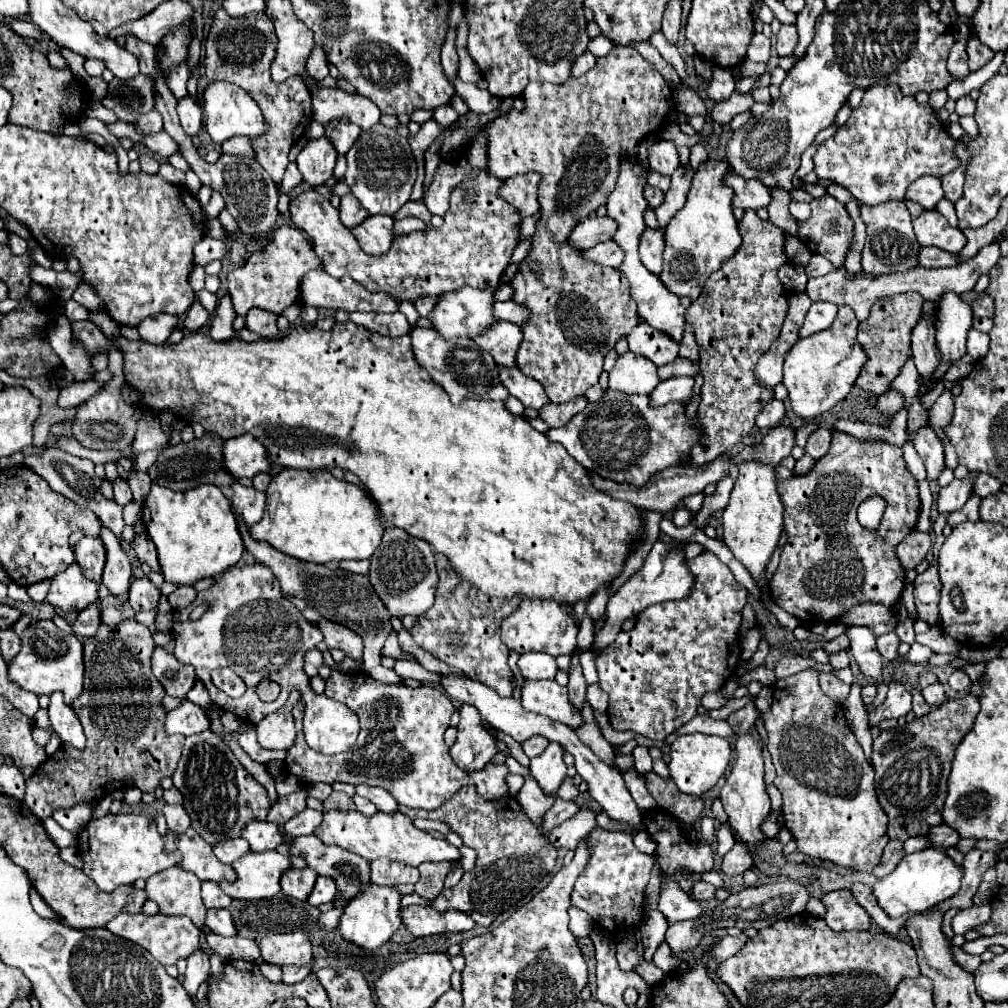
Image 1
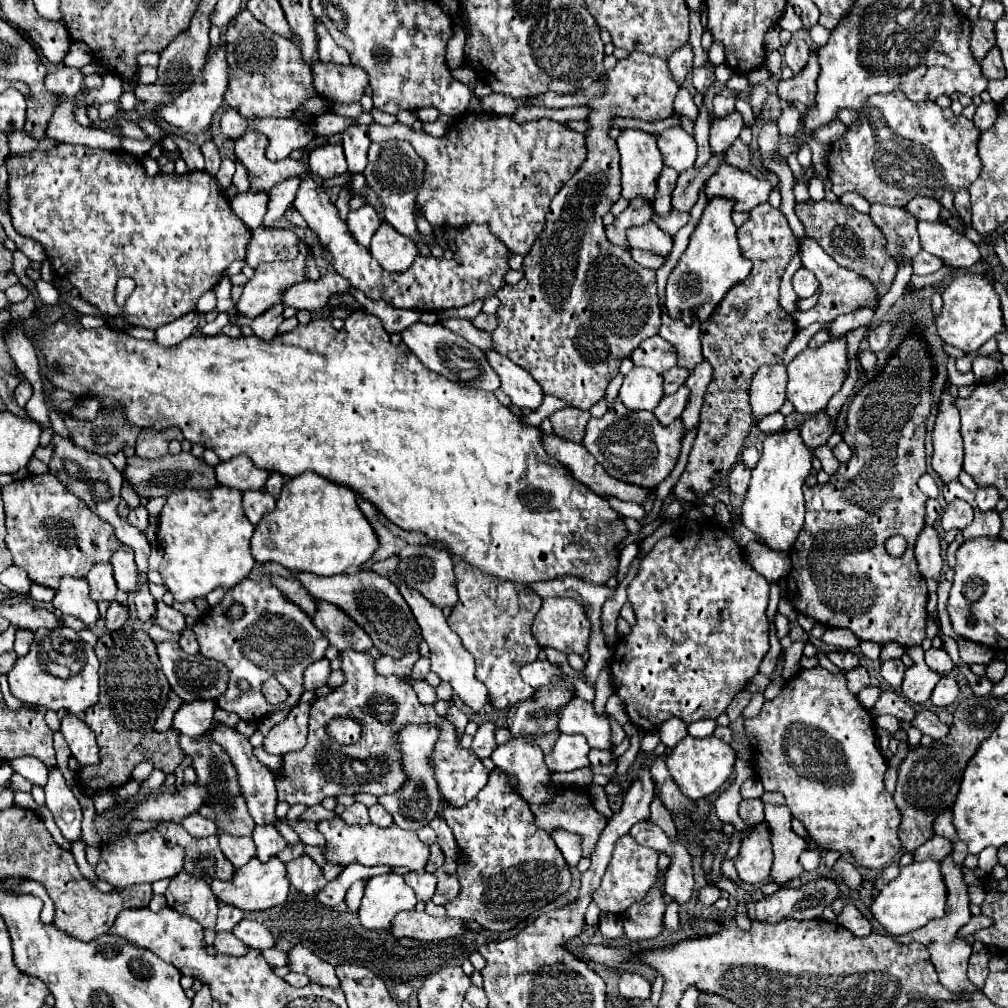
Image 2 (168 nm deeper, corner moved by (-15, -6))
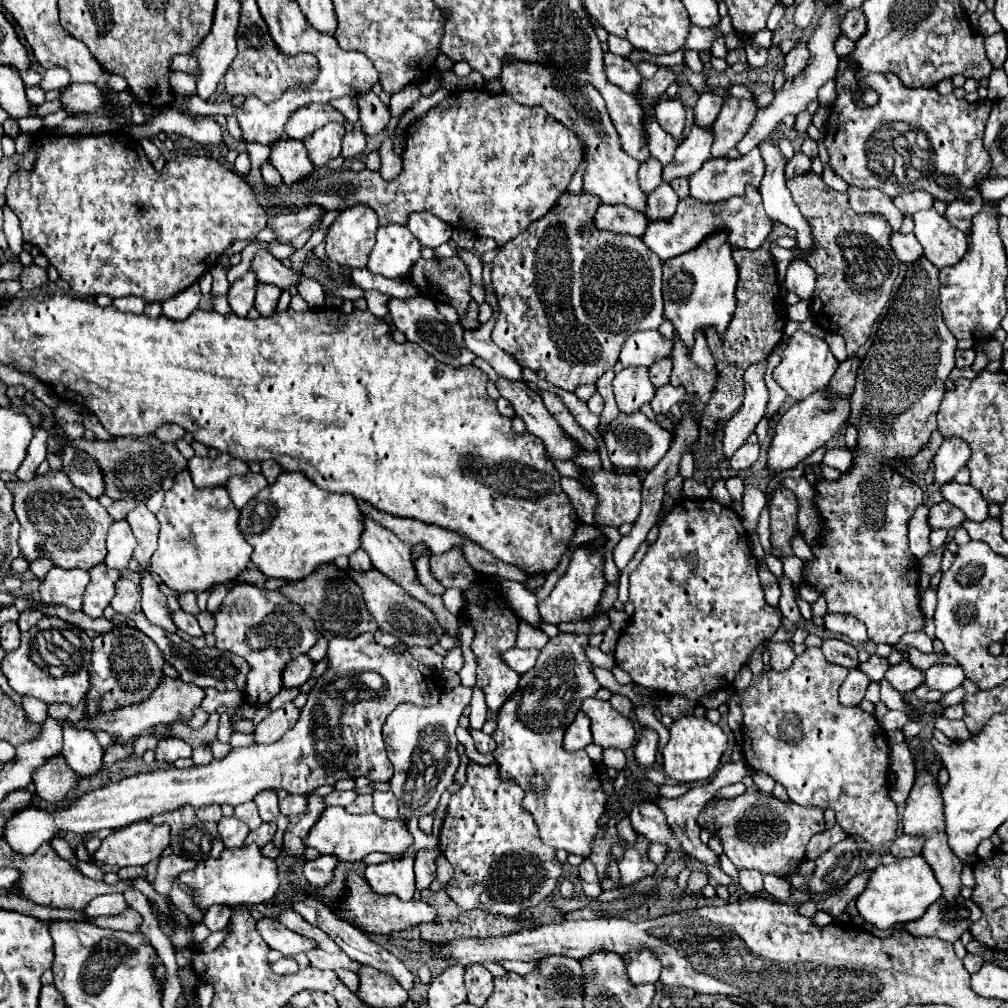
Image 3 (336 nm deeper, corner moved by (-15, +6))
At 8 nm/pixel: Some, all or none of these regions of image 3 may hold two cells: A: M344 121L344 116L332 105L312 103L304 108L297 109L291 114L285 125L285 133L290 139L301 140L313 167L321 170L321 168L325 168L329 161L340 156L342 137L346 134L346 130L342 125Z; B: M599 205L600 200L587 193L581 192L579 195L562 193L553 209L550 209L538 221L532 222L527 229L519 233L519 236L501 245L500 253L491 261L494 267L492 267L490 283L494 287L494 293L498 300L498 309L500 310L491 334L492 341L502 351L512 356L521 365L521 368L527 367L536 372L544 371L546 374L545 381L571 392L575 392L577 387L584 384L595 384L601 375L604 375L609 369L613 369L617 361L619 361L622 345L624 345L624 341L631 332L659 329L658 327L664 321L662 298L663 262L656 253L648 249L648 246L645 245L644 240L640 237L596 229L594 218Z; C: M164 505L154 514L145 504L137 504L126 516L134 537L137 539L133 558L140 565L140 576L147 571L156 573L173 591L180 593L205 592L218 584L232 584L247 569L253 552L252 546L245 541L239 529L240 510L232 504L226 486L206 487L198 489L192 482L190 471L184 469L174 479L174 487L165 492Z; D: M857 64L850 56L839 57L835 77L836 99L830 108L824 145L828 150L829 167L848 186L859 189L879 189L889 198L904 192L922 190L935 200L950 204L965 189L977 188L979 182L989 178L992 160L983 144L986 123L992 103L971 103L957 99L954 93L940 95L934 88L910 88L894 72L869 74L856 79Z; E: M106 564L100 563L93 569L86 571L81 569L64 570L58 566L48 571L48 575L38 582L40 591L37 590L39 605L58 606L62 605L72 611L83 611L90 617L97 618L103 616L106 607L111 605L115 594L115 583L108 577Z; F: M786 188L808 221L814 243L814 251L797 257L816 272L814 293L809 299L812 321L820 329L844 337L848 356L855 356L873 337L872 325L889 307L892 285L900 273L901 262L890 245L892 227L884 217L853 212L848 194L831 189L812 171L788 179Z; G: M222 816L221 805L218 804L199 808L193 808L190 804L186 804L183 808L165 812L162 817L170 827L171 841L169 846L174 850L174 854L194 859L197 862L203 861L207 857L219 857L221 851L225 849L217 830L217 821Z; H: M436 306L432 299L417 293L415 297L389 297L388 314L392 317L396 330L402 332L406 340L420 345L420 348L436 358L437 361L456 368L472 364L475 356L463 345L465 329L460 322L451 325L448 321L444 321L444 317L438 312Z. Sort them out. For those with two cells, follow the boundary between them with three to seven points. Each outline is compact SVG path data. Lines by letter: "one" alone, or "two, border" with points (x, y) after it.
A: two, border (341, 124), (336, 121), (328, 122), (300, 139)
B: one
C: two, border (155, 514), (158, 522), (158, 536), (156, 548), (148, 561), (148, 570)
D: one
E: two, border (89, 571), (89, 580), (83, 591), (81, 609)
F: one
G: two, border (195, 808), (195, 814), (200, 819), (216, 823)
H: one

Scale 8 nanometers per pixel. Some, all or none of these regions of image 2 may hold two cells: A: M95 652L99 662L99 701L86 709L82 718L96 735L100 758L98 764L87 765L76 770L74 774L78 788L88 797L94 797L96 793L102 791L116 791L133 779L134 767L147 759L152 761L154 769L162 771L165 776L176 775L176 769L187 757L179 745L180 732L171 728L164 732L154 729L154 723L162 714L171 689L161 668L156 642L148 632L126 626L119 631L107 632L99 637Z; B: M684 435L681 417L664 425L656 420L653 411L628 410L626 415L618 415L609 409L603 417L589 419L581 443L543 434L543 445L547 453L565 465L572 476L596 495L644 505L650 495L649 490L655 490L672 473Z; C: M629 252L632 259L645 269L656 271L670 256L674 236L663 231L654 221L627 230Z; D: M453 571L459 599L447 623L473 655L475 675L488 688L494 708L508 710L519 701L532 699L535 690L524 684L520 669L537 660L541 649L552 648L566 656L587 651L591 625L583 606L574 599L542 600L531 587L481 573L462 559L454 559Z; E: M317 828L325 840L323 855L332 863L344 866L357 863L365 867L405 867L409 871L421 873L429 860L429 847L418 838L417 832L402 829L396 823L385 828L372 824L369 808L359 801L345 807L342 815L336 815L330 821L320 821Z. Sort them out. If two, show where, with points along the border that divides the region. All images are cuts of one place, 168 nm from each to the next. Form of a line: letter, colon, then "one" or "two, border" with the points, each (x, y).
A: one
B: two, border (580, 444), (611, 476), (649, 489)
C: two, border (629, 248), (637, 247), (665, 257)
D: two, border (543, 600), (533, 616), (530, 626), (530, 634), (541, 648)
E: two, border (339, 816), (352, 824), (360, 825), (370, 822)

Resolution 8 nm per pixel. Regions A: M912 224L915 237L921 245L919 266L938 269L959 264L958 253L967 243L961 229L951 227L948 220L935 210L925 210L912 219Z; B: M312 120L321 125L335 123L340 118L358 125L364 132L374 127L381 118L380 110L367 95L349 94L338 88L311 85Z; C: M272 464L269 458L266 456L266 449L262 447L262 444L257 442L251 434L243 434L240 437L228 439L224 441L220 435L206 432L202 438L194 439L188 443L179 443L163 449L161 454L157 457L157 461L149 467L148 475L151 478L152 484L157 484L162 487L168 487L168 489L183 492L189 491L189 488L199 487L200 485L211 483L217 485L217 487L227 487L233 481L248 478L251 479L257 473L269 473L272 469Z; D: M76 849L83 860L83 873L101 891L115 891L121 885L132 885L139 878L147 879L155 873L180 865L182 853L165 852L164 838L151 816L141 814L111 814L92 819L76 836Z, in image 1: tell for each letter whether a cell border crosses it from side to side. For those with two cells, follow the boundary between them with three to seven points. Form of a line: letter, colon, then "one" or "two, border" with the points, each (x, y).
A: two, border (921, 247), (931, 245), (957, 254)
B: one
C: two, border (224, 441), (220, 450), (221, 465), (236, 479)
D: one

